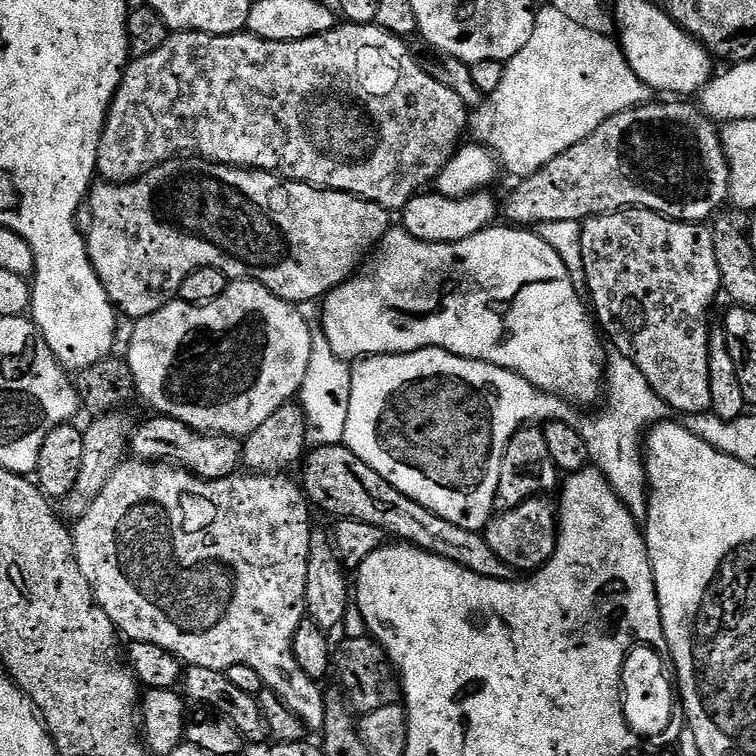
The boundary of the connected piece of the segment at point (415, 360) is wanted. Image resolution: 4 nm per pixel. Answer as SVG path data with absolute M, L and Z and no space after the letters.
M420 346L411 352L361 359L352 368L350 414L346 414L343 442L370 470L386 478L390 486L419 504L430 501L431 511L447 520L452 508L460 512L460 504L456 504L456 500L444 500L442 496L472 492L472 488L484 480L484 456L488 456L488 440L484 440L484 432L480 432L480 424L476 424L472 416L468 416L468 424L452 424L452 359L455 356L444 348Z

